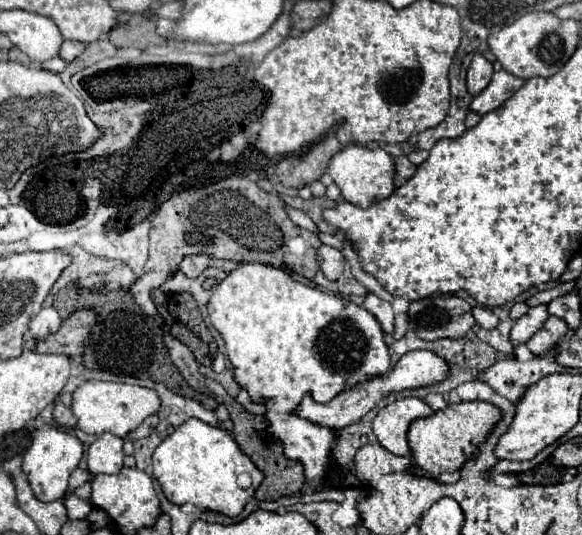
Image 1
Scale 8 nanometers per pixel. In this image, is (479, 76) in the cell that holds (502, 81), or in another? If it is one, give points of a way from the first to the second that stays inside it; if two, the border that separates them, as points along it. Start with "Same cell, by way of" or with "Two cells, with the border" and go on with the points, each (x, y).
Two cells, with the border (473, 96), (479, 95), (490, 84), (494, 71)

